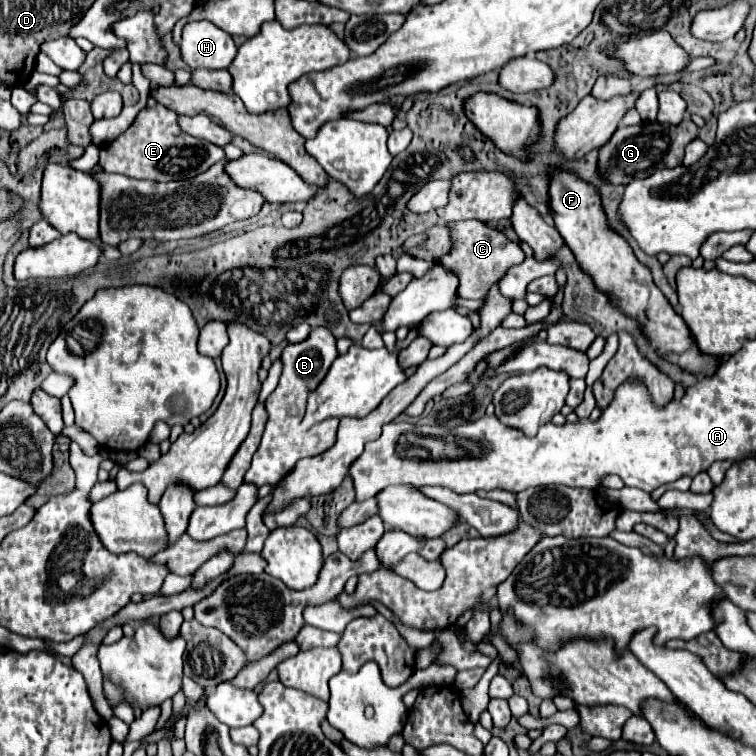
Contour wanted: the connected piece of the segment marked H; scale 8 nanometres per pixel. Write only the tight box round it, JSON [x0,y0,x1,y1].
[181,20,237,70]

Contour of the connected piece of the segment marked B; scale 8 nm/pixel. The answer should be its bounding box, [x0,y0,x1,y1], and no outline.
[243,328,339,488]

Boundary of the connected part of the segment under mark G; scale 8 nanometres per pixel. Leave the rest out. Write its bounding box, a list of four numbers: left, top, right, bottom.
[599,118,699,184]

